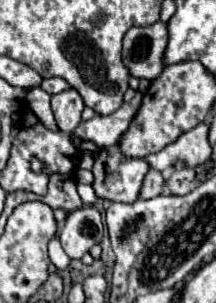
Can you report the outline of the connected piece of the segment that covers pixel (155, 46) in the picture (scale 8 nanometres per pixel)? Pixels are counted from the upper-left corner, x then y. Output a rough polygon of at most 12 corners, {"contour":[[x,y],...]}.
{"contour":[[167,25],[131,27],[123,63],[133,77],[165,69]]}

